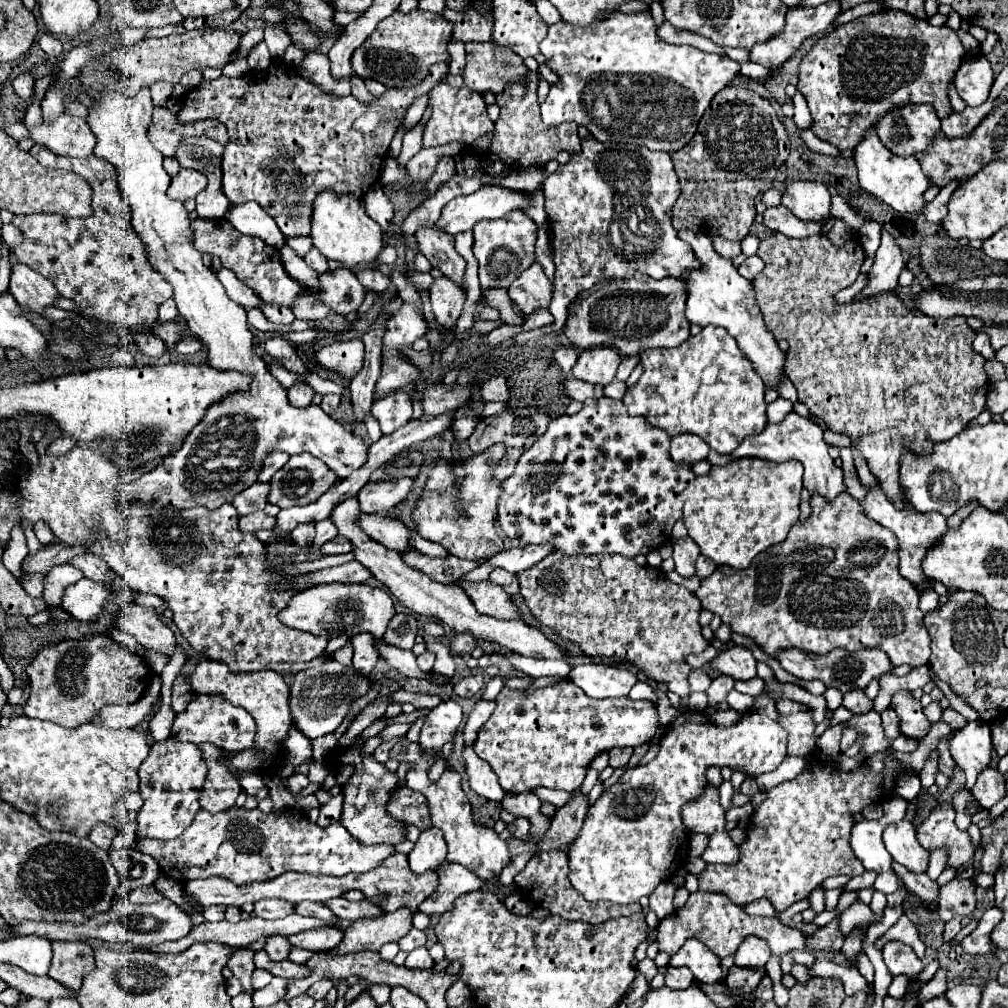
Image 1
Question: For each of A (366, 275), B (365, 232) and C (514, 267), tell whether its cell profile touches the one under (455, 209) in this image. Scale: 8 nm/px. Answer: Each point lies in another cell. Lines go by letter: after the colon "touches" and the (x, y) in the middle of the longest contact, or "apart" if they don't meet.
A: apart
B: apart
C: touches (497, 218)

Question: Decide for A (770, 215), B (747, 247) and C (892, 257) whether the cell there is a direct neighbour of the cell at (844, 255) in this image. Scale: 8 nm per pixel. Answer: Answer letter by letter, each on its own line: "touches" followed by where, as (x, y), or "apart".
A: touches (793, 236)
B: touches (757, 248)
C: touches (873, 297)

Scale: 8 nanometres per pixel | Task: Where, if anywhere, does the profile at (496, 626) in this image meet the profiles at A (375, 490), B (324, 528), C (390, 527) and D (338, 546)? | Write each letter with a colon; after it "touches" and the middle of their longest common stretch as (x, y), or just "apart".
A: touches (358, 504)
B: touches (335, 525)
C: touches (371, 538)
D: touches (348, 538)

